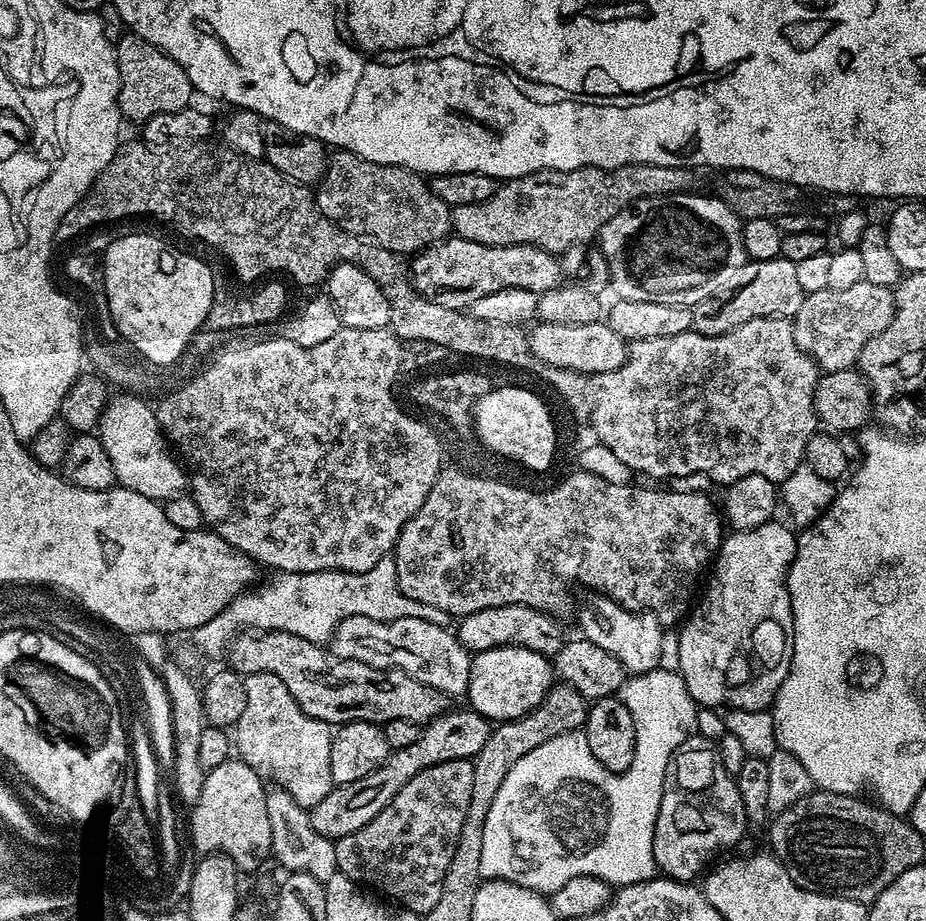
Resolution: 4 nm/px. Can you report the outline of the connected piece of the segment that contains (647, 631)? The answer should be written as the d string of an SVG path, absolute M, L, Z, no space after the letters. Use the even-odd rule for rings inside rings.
M605 603L605 608L597 612L584 612L580 616L580 628L583 639L594 642L606 650L606 654L614 654L618 662L622 662L625 673L639 674L652 672L660 667L662 658L662 638L665 629L658 618L651 612L631 612L618 604Z

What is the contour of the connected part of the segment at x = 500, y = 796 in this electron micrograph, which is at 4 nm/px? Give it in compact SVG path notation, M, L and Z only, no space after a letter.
M582 730L558 734L558 738L550 738L550 742L542 742L542 746L534 746L530 754L518 758L518 762L510 766L510 774L506 774L502 786L498 786L498 794L494 794L494 806L490 806L490 814L486 814L486 826L482 830L481 877L490 880L513 880L518 886L541 894L553 894L566 882L569 882L570 878L578 875L592 875L607 882L615 882L614 880L635 882L653 879L648 872L648 812L658 812L660 804L656 800L632 800L632 796L654 796L656 798L656 788L640 788L634 782L634 776L632 780L622 780L624 773L630 774L629 768L625 772L611 772L608 775L608 788L600 788L600 804L592 804L592 782L596 780L596 784L600 784L600 770L602 770L602 762L598 762L598 758L590 754L590 746Z

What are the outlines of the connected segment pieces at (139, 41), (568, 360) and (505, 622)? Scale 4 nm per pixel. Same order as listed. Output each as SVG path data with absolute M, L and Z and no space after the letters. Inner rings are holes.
M121 35L115 41L116 61L120 71L118 103L120 114L125 121L144 120L150 122L158 114L180 112L193 103L194 89L188 72L164 53L163 48L155 48L141 36Z
M602 320L582 325L540 322L529 331L527 337L532 356L541 365L571 369L586 376L597 376L617 369L624 364L627 356L627 341L614 334Z
M511 604L478 610L474 614L463 617L454 631L460 640L460 645L469 653L485 652L491 648L529 648L538 654L554 658L562 650L566 635L560 629L561 621L542 610L534 610L530 606Z

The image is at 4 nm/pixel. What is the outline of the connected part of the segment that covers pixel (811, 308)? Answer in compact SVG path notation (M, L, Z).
M868 280L850 286L850 290L823 288L809 292L792 320L794 342L824 372L837 372L857 367L868 342L896 317L896 298L892 288L874 286Z

